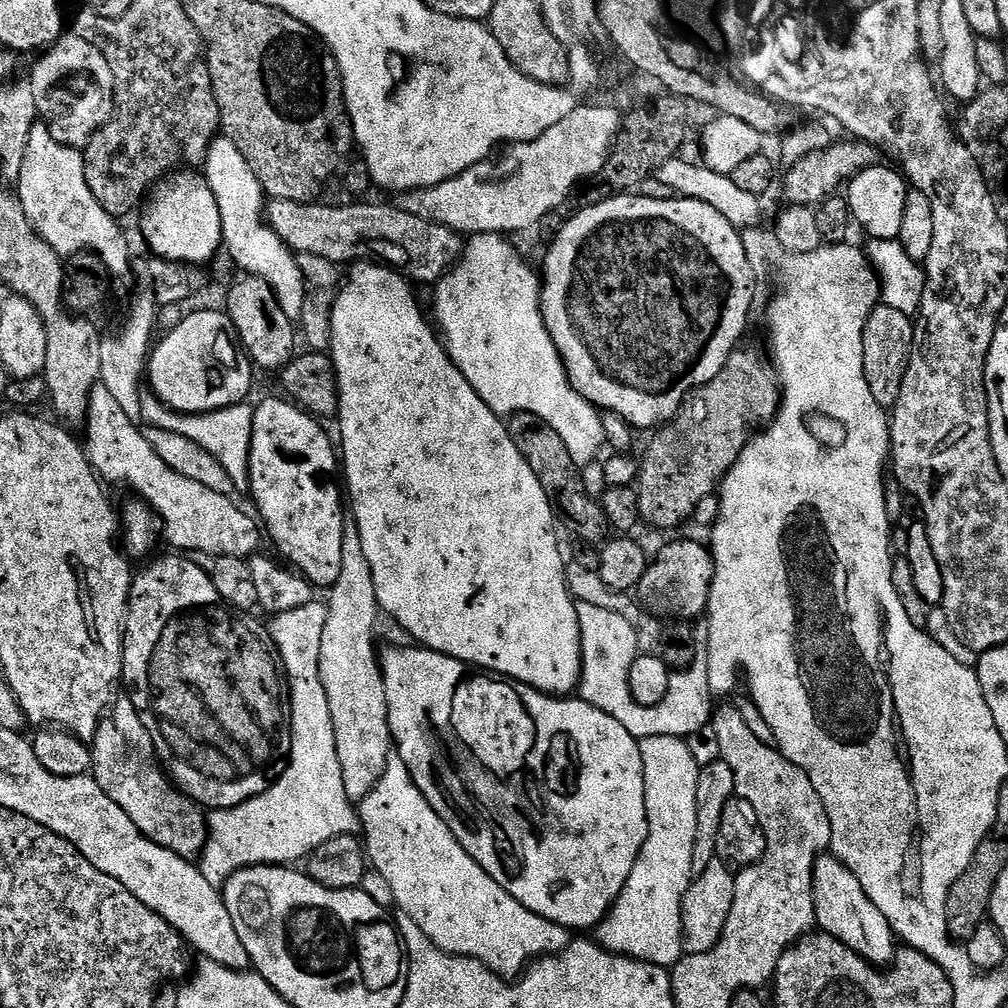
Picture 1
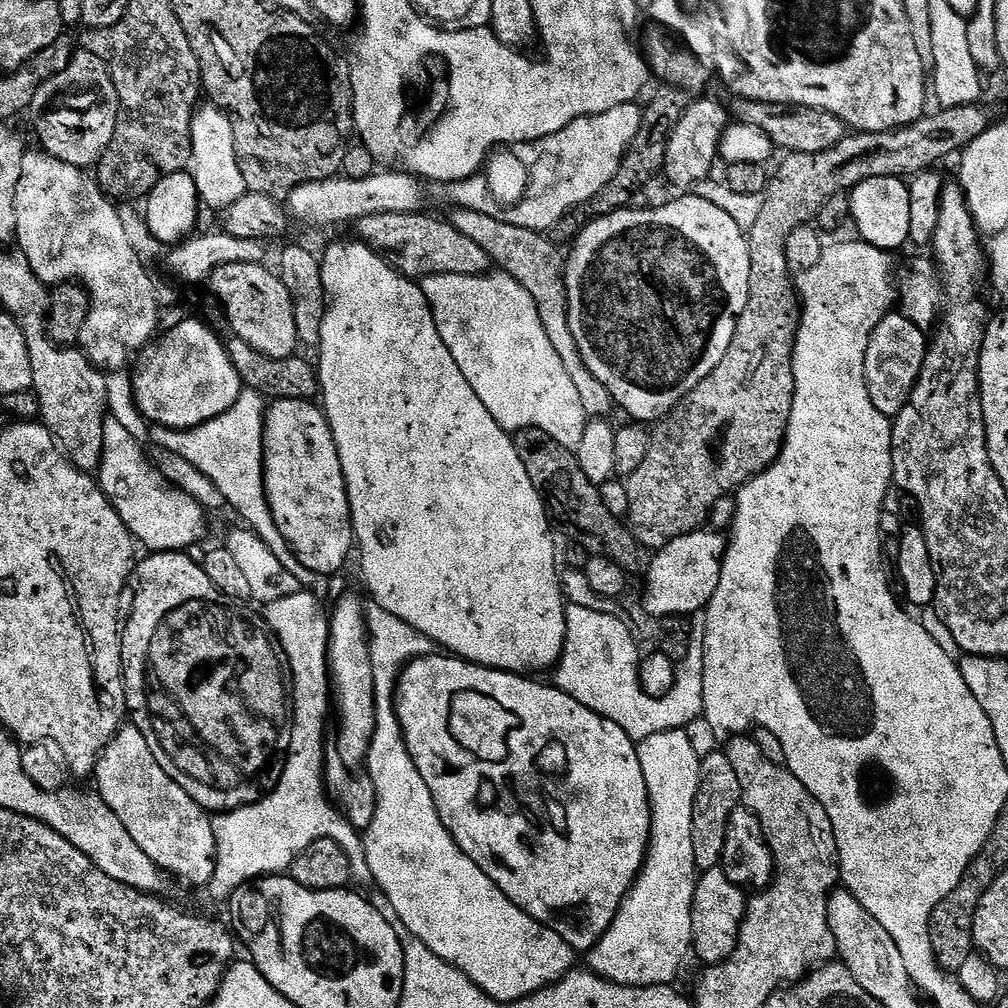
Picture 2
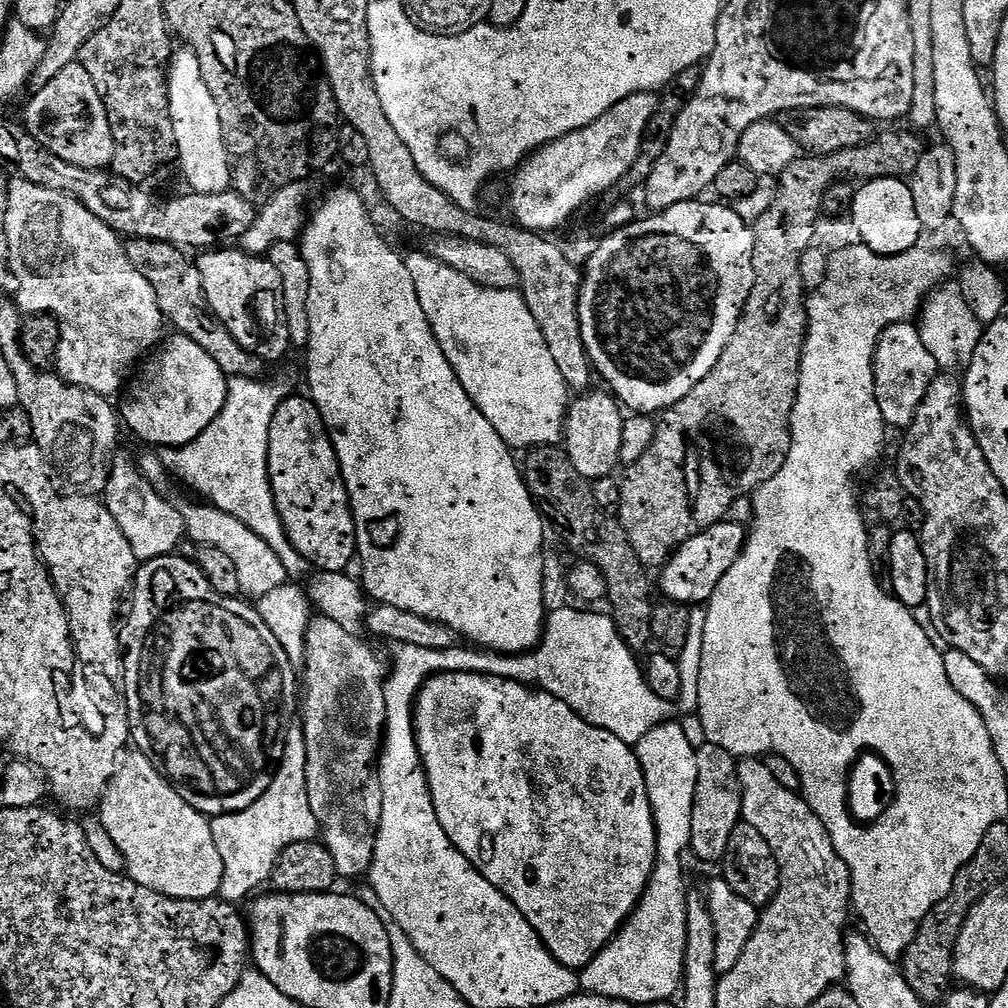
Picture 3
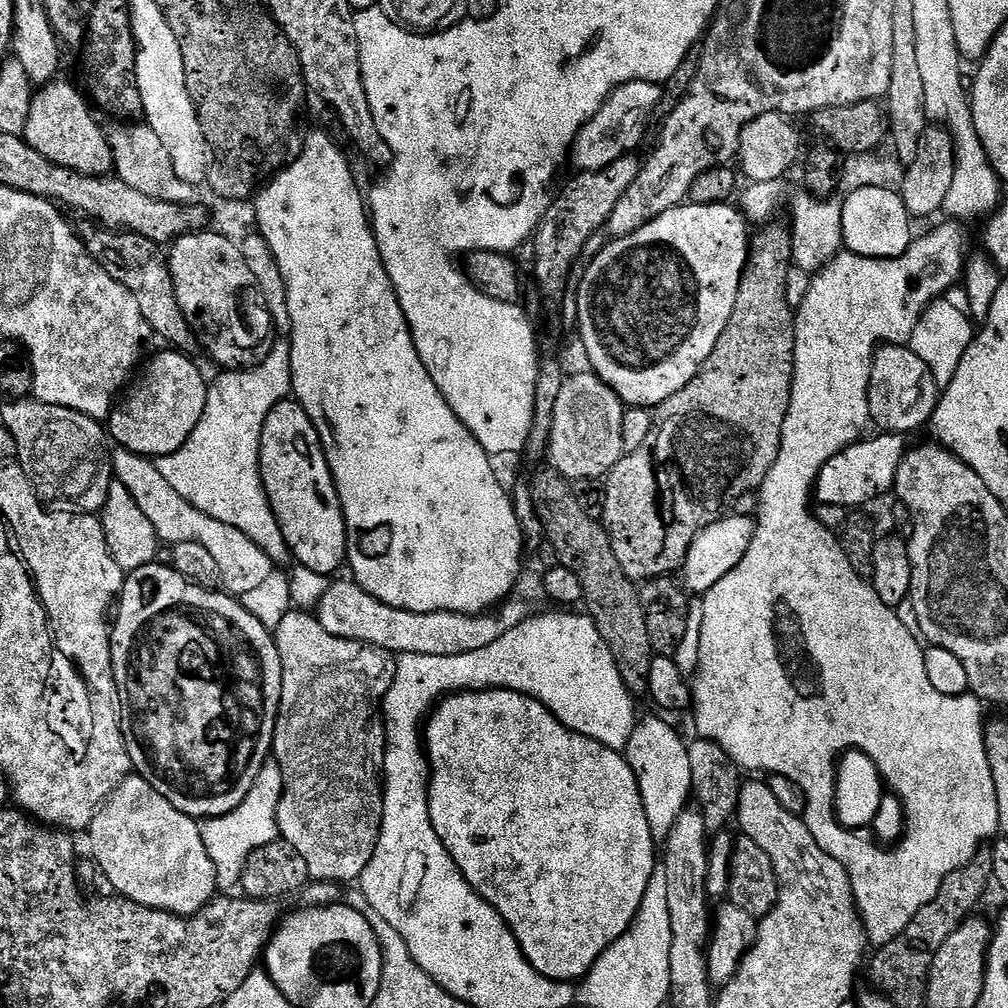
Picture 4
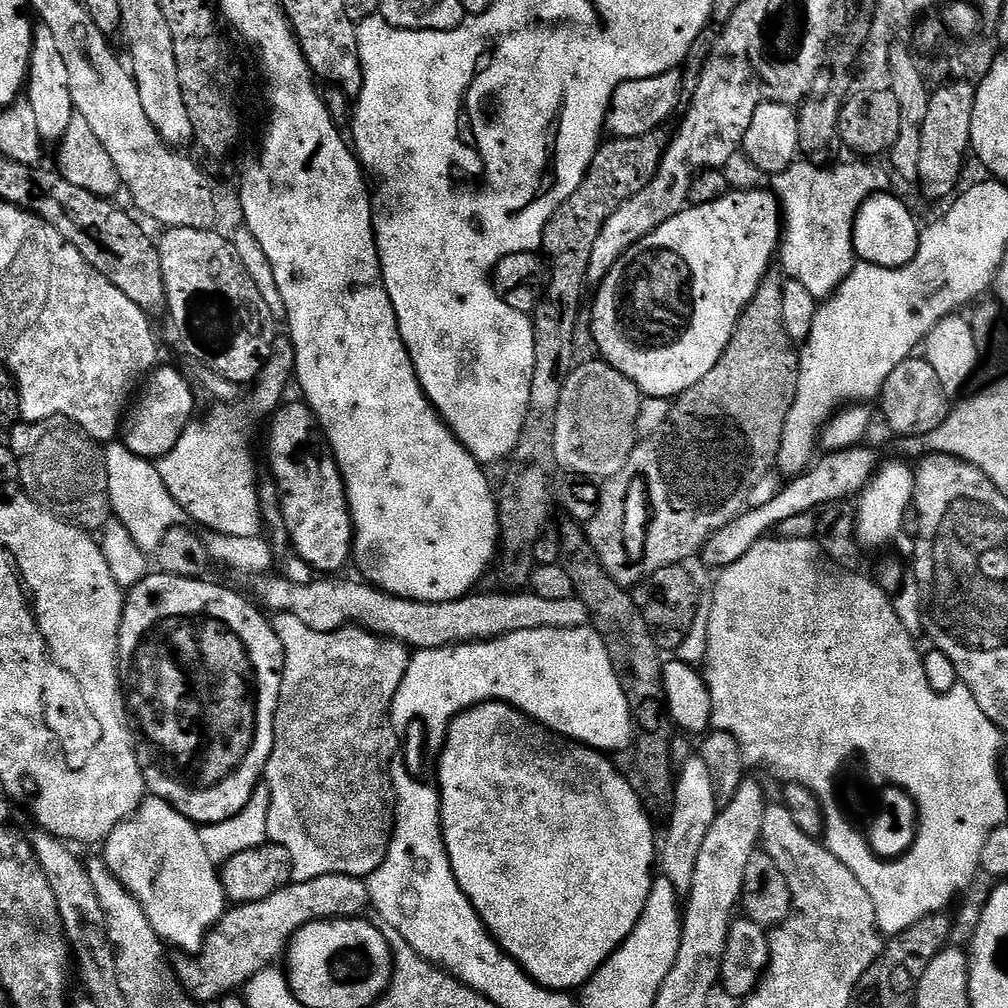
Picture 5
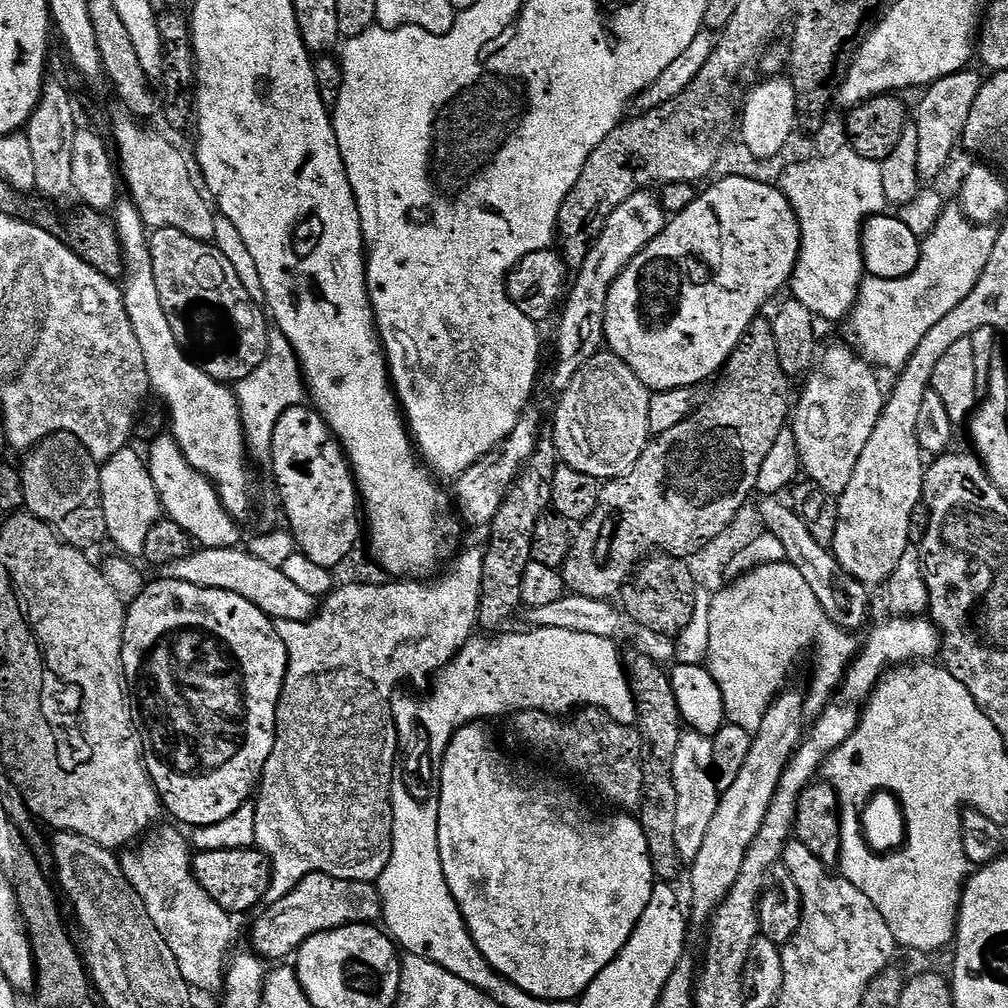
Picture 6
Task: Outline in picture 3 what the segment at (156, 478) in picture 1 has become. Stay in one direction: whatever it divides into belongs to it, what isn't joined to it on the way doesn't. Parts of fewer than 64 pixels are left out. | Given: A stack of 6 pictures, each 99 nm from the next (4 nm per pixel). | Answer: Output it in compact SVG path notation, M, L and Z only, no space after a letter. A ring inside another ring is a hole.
M113 467L106 490L102 493L102 502L114 514L114 522L126 534L126 542L134 550L137 561L147 562L159 556L170 556L177 551L180 539L186 533L184 520L176 504L172 505L140 472L139 467Z

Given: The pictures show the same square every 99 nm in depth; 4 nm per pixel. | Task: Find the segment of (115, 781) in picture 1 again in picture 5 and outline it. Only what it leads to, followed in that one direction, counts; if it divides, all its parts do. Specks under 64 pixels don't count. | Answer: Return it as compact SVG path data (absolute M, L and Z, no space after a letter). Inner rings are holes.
M159 798L145 799L138 811L123 820L102 845L102 859L108 869L124 883L124 889L137 900L161 940L181 948L184 954L196 954L204 947L208 933L226 911L224 883L220 881L217 861L212 860L203 844L201 829L172 804Z

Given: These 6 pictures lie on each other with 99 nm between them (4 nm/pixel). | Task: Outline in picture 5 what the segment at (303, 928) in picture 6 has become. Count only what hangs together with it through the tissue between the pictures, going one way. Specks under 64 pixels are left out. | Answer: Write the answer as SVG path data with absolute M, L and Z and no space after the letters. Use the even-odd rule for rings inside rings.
M326 874L313 880L289 883L288 887L270 894L270 898L229 907L208 933L198 955L184 958L178 964L180 983L197 1002L219 1001L243 989L254 974L273 967L276 959L285 955L292 937L302 926L313 920L350 920L369 911L369 908L367 883L358 876Z

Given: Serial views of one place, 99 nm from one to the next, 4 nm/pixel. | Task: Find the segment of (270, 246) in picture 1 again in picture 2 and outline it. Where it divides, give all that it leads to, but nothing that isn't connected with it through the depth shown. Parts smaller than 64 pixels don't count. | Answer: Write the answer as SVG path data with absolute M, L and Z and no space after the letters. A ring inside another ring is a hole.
M213 104L193 113L190 170L195 178L201 201L208 207L226 210L234 201L247 195L245 176L236 158L233 124L227 115Z

